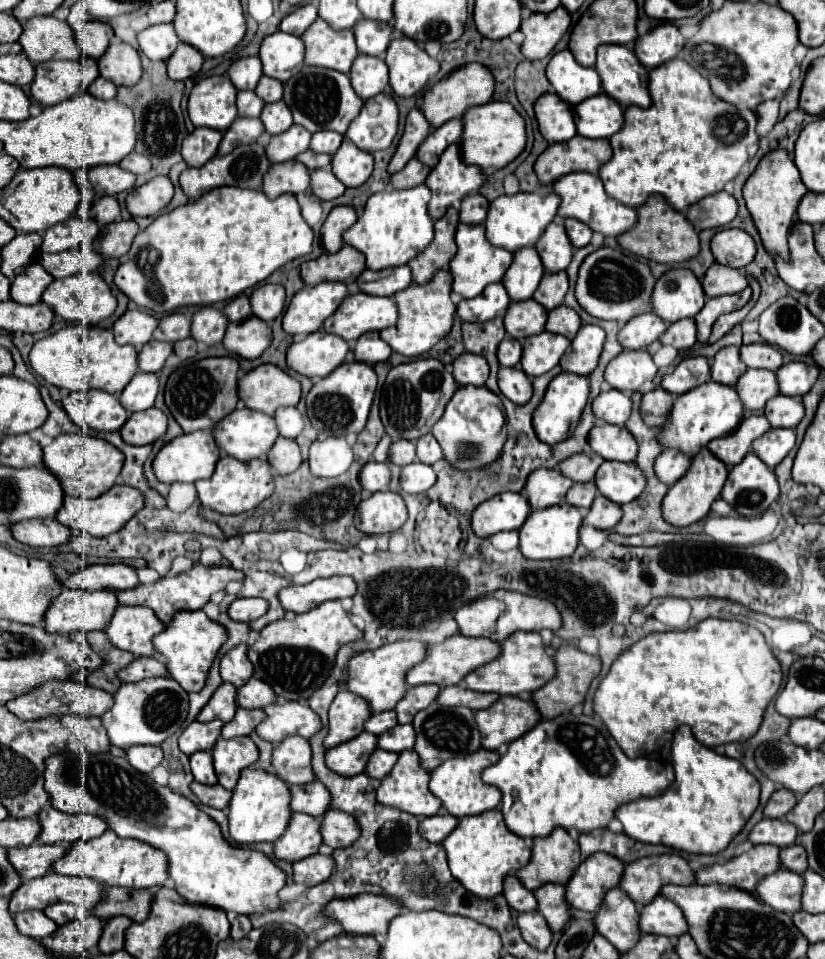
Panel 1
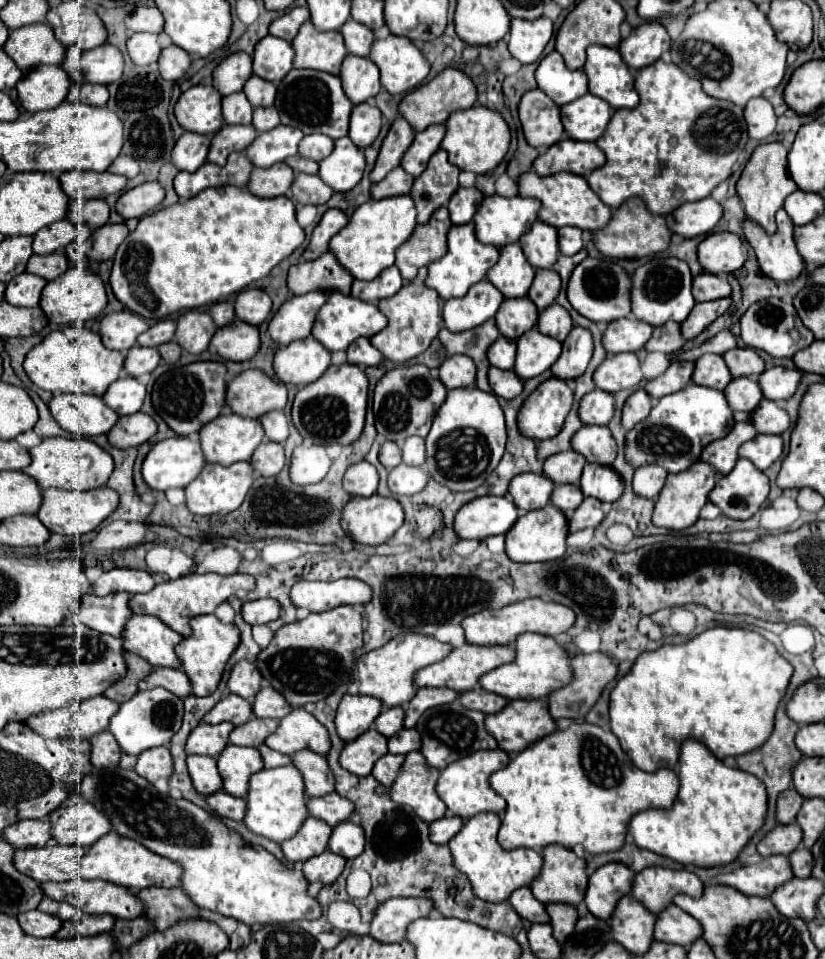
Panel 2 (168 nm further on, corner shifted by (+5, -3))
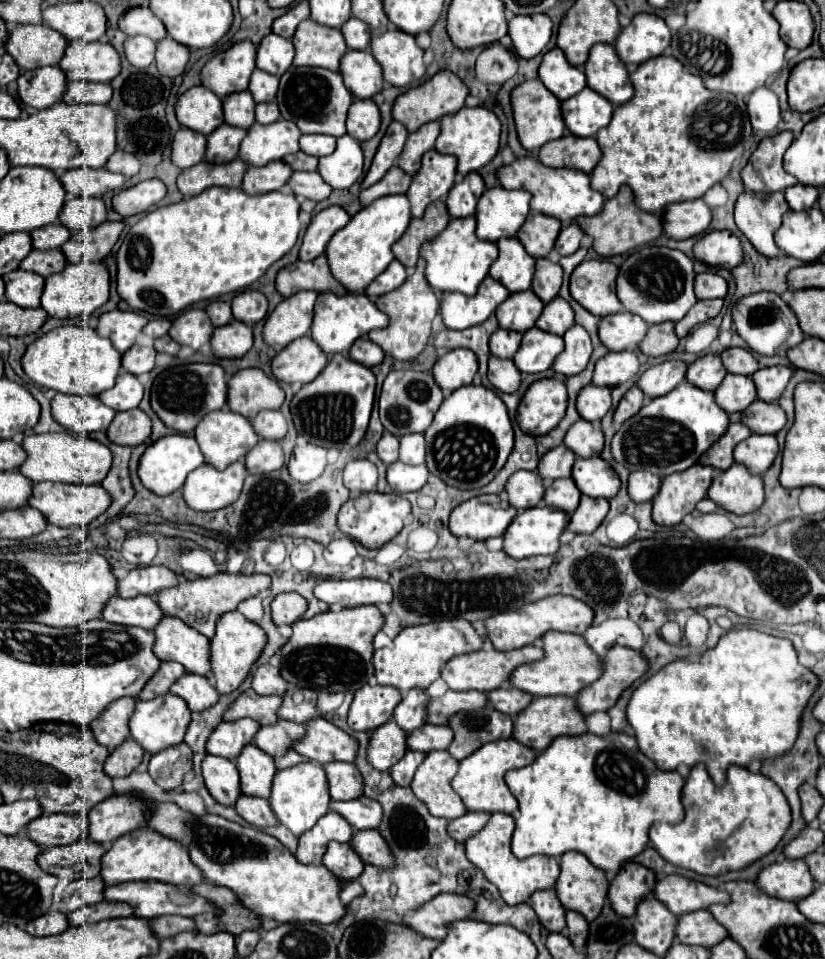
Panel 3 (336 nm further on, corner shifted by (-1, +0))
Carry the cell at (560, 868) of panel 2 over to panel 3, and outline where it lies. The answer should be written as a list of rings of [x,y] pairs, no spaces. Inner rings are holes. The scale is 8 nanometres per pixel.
[[[567,852],[559,860],[561,874],[555,882],[555,892],[565,910],[581,912],[589,922],[595,920],[607,898],[607,876],[595,868],[583,854]]]

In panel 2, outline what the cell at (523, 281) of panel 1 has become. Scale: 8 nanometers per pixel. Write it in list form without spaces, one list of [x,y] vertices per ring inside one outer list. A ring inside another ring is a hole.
[[[519,243],[499,249],[499,261],[489,269],[487,279],[497,285],[505,297],[525,297],[533,283],[535,269],[527,263]]]

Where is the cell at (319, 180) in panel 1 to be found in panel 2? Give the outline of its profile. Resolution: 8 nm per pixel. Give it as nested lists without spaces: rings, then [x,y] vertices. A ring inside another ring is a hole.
[[[297,173],[295,181],[291,185],[291,193],[293,193],[293,199],[299,201],[301,205],[309,205],[309,203],[323,205],[333,195],[333,189],[327,187],[319,175]]]

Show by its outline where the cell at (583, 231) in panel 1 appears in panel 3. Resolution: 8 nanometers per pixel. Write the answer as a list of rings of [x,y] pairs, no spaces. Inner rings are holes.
[[[573,222],[573,224],[569,224],[567,228],[563,228],[563,230],[559,232],[555,250],[557,250],[561,256],[569,256],[569,254],[577,252],[581,238],[583,238],[583,230],[579,228],[577,222]]]

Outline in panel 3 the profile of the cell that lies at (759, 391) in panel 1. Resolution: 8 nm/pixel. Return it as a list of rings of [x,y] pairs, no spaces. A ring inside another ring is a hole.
[[[727,374],[723,384],[715,390],[717,404],[723,404],[727,412],[743,412],[753,400],[757,400],[757,388],[751,376]]]

